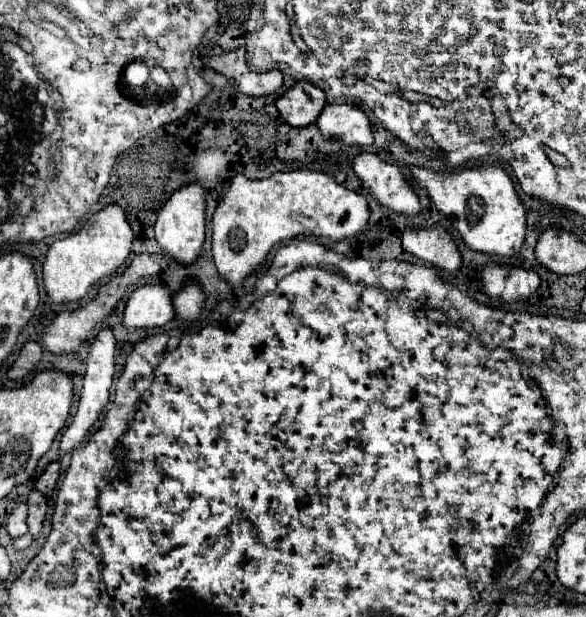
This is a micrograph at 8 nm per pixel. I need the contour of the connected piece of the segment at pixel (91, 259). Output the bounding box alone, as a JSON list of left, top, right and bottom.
[42,205,134,303]

